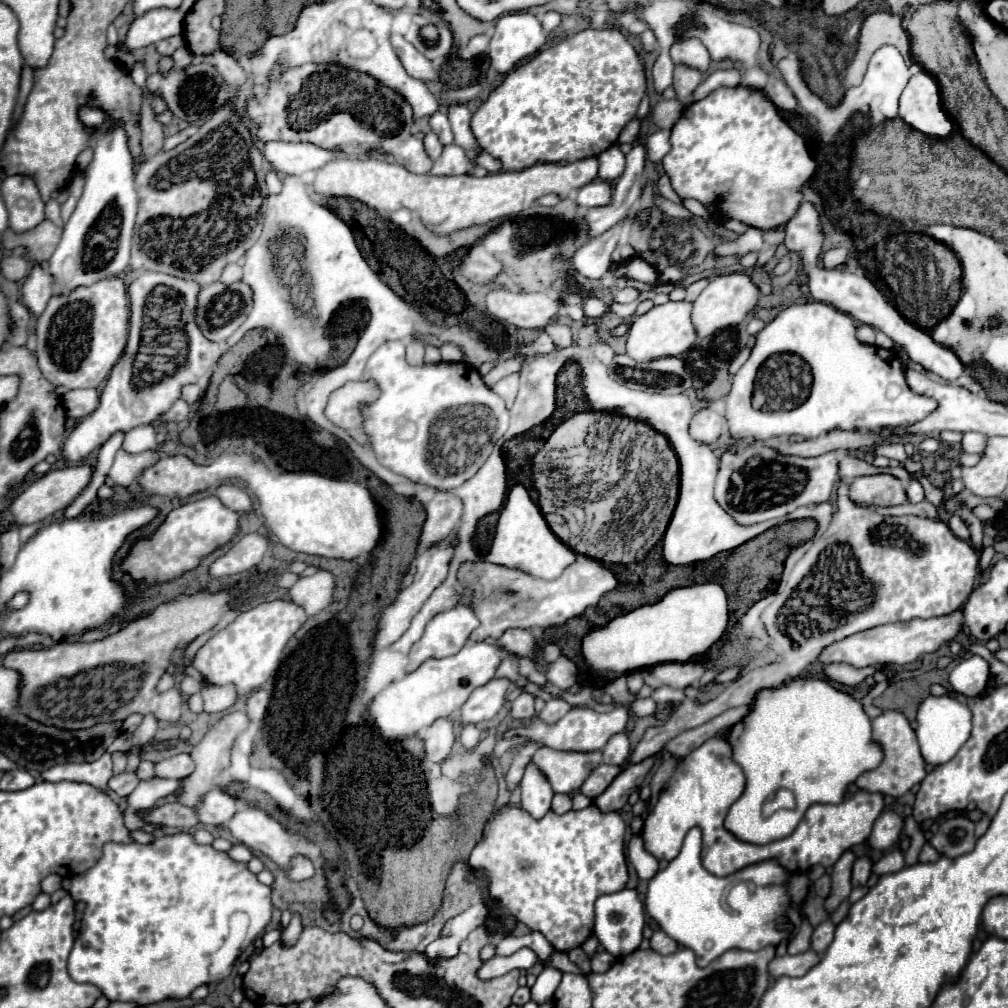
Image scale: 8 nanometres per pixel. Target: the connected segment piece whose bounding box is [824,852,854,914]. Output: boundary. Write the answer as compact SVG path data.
M844 852L844 856L840 856L840 860L834 864L832 870L832 888L830 894L824 902L828 914L832 914L842 900L848 898L852 886L850 886L850 874L852 874L852 862L854 862L854 854L852 852Z

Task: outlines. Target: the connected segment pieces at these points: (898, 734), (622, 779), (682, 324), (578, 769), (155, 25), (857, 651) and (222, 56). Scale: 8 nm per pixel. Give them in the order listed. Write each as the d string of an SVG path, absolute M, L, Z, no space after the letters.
M886 710L880 716L872 718L872 740L876 744L880 744L880 748L884 752L884 758L882 758L882 764L878 768L868 770L868 772L864 772L864 774L860 774L856 778L854 784L858 788L898 798L898 796L906 794L914 784L920 784L924 780L924 776L926 776L924 766L926 764L924 764L924 758L920 756L916 734L910 728L910 724L908 724L908 720L906 720L906 716L902 712Z
M648 758L640 764L630 764L620 776L614 778L614 782L594 800L594 806L598 806L602 812L616 812L620 810L626 802L628 802L628 796L642 784L644 776L650 772L652 764L654 764L654 758Z
M666 302L654 306L650 312L636 316L626 340L626 354L636 362L650 362L664 356L680 356L696 342L696 332L690 322L692 304L690 302Z
M538 748L532 762L546 776L554 792L576 792L594 768L602 764L602 752L560 752Z
M158 8L158 10L146 12L144 18L136 18L132 22L132 32L128 32L124 50L144 48L158 40L182 34L184 30L182 22L184 22L184 14L180 10Z
M962 610L952 612L952 616L932 618L932 620L910 620L876 626L844 640L826 646L816 658L818 664L850 664L854 668L878 666L878 664L910 664L928 652L936 652L944 642L950 642L962 628Z
M218 48L216 52L210 52L210 54L194 56L192 64L198 64L198 62L208 62L208 64L212 64L230 84L240 84L240 82L246 80L244 70L240 68L238 60L236 60L232 54L228 54L228 52L220 50L220 48Z

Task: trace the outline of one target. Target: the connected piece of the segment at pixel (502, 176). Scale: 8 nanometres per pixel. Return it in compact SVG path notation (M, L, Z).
M334 158L316 172L314 190L322 196L348 196L364 202L380 214L390 214L398 208L408 208L420 214L430 232L448 234L472 224L486 224L498 218L518 216L530 208L544 194L558 194L566 198L570 190L578 190L598 176L598 160L584 158L572 164L534 164L518 172L498 172L484 178L476 176L430 176L412 174L402 164L388 164L382 160Z

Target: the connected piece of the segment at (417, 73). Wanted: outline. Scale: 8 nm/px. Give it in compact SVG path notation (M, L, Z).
M392 34L390 44L394 46L402 66L406 68L406 72L410 76L424 80L424 82L426 80L438 80L438 74L432 70L432 62L424 54L416 52L416 48L412 44L408 44L400 34Z

